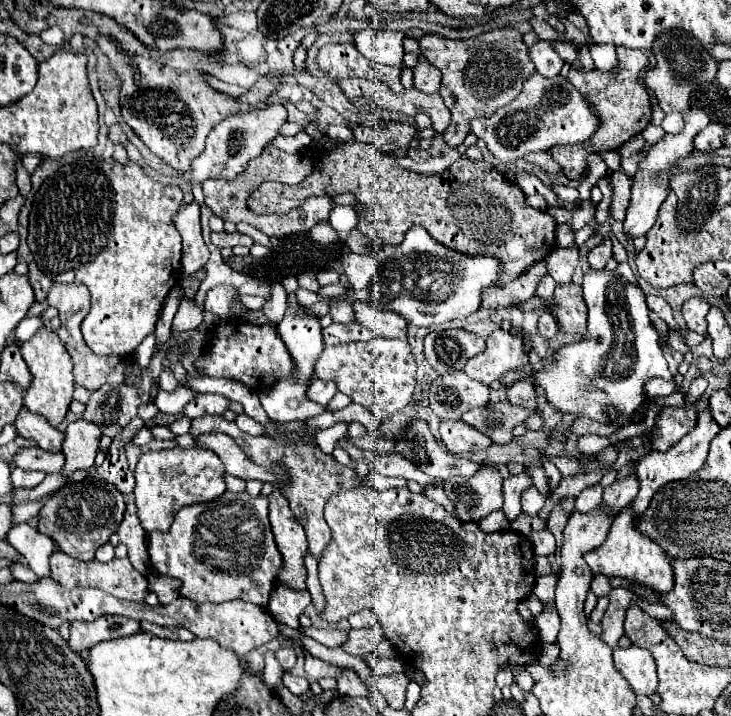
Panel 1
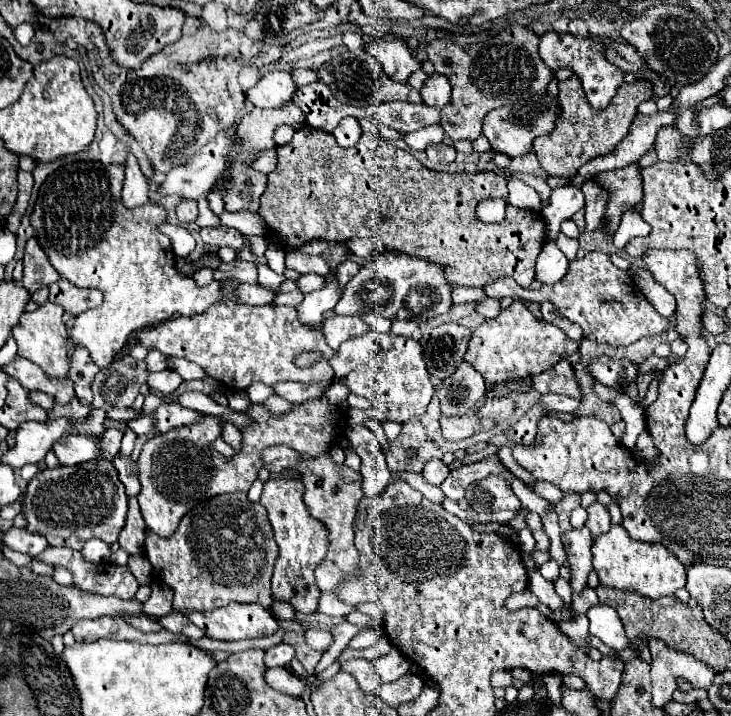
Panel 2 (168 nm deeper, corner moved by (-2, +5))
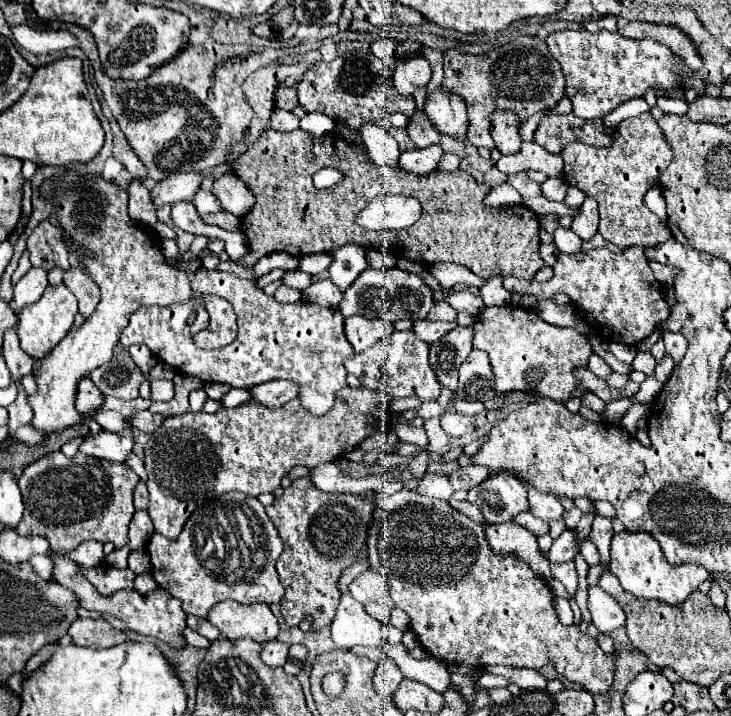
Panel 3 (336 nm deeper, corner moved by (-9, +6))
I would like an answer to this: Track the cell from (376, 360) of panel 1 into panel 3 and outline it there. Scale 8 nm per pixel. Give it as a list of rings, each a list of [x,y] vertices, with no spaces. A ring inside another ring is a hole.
[[[412,330],[394,332],[392,336],[348,358],[344,366],[348,374],[354,374],[362,382],[362,386],[384,392],[390,398],[414,396],[420,402],[430,402],[430,400],[438,400],[440,390],[442,390],[442,382],[438,380],[438,376],[434,374],[428,362],[428,344],[418,340]]]

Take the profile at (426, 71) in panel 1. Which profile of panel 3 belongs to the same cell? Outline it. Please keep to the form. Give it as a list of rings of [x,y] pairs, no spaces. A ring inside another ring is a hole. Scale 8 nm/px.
[[[438,88],[428,94],[424,110],[436,130],[466,140],[466,104],[458,94]]]

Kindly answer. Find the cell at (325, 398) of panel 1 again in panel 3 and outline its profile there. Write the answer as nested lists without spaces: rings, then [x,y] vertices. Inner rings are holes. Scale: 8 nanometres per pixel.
[[[270,380],[252,388],[252,398],[270,408],[280,408],[282,404],[298,398],[300,388],[290,380]]]

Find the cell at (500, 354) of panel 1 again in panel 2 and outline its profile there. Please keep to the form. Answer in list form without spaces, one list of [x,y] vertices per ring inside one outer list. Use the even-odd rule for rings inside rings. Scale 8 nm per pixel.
[[[517,301],[495,319],[485,319],[471,335],[465,361],[469,361],[487,383],[515,381],[523,377],[535,377],[543,371],[549,371],[563,355],[571,355],[579,349],[579,343],[571,341],[559,327],[539,321],[525,303]]]

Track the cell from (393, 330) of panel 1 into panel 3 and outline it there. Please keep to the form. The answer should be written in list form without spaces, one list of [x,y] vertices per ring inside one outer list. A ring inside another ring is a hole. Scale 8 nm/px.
[[[418,320],[418,322],[414,322],[414,328],[412,328],[412,330],[414,330],[414,334],[416,334],[420,340],[424,340],[424,342],[432,344],[432,342],[436,342],[438,338],[442,338],[442,334],[450,332],[454,326],[456,326],[456,322],[444,324],[444,322]]]

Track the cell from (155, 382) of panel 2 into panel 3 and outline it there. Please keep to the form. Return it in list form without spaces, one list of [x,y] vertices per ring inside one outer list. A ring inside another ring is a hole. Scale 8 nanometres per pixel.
[[[152,380],[152,400],[172,400],[174,384],[172,380]]]

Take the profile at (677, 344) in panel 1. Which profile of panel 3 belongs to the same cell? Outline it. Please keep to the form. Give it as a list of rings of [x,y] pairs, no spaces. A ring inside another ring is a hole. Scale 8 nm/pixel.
[[[666,332],[662,336],[664,340],[664,346],[666,346],[666,352],[674,358],[674,362],[680,362],[688,350],[688,342],[686,338],[682,338],[682,334],[674,334],[674,332]]]

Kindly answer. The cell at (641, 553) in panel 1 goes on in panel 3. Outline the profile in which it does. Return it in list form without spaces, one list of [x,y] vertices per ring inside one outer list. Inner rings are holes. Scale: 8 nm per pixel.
[[[620,532],[612,538],[612,550],[610,550],[610,562],[606,566],[608,572],[612,572],[622,588],[638,598],[654,598],[664,600],[668,604],[682,604],[684,598],[688,598],[690,592],[698,590],[698,586],[710,578],[710,572],[702,566],[694,564],[680,564],[672,566],[666,556],[662,554],[658,542],[646,534],[646,532]]]

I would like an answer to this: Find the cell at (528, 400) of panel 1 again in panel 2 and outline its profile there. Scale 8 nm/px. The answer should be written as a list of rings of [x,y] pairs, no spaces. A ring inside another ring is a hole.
[[[561,359],[559,363],[555,363],[555,367],[551,367],[551,371],[545,371],[537,377],[533,377],[533,389],[537,389],[539,393],[563,393],[575,399],[581,399],[581,387],[579,381],[575,379],[575,371],[573,365],[567,359]]]

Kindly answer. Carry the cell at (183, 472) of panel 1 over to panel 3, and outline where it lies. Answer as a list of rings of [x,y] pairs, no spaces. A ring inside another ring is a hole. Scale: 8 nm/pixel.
[[[346,386],[336,394],[336,404],[324,416],[314,416],[298,400],[292,400],[280,408],[266,408],[256,400],[244,402],[236,408],[222,408],[214,414],[194,414],[184,412],[178,416],[170,416],[162,422],[162,426],[150,436],[150,442],[144,448],[144,466],[148,474],[148,492],[150,504],[148,514],[154,522],[154,530],[166,538],[178,538],[184,522],[204,500],[212,500],[220,494],[238,490],[246,496],[258,496],[262,492],[274,492],[282,480],[294,466],[316,468],[324,462],[334,462],[348,452],[352,452],[360,442],[376,432],[376,426],[386,422],[390,398],[386,394],[376,394],[364,386],[350,388]]]

